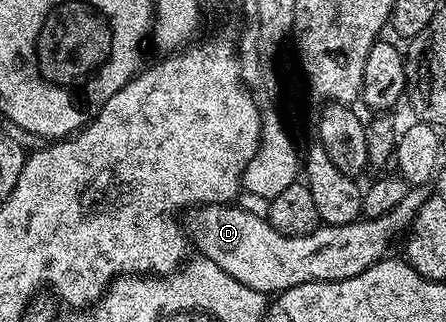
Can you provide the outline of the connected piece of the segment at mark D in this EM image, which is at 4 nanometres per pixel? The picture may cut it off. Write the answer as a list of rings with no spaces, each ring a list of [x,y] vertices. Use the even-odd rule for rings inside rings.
[[[423,188],[408,189],[405,200],[393,208],[385,216],[376,218],[363,218],[357,222],[350,222],[344,226],[320,225],[312,234],[302,234],[301,236],[285,236],[273,228],[266,217],[254,214],[251,210],[242,210],[239,204],[212,204],[210,206],[200,206],[192,209],[185,218],[185,230],[202,257],[213,260],[221,272],[229,272],[233,280],[241,280],[249,288],[268,296],[278,295],[284,290],[293,288],[297,284],[306,282],[340,282],[346,278],[357,276],[365,272],[374,262],[379,262],[388,253],[391,241],[395,237],[402,235],[410,227],[416,212],[421,208],[421,204],[429,197],[428,191]]]

